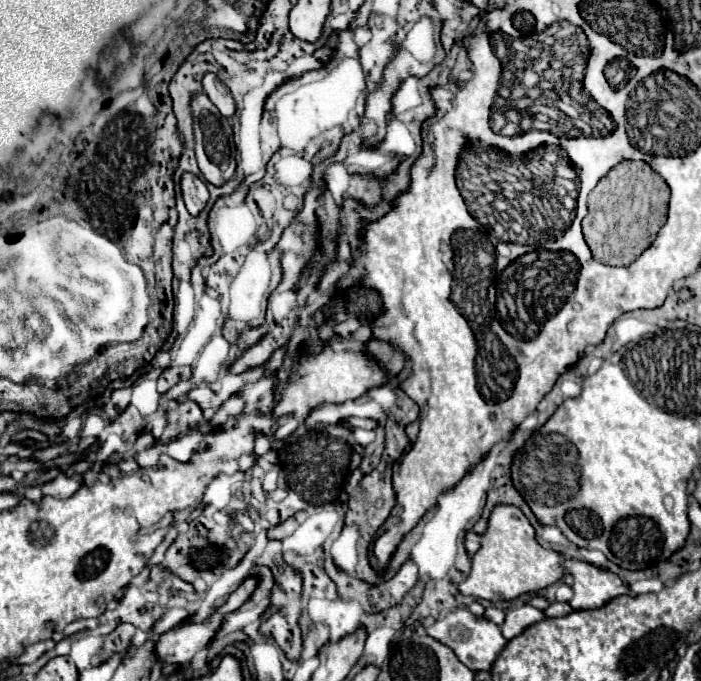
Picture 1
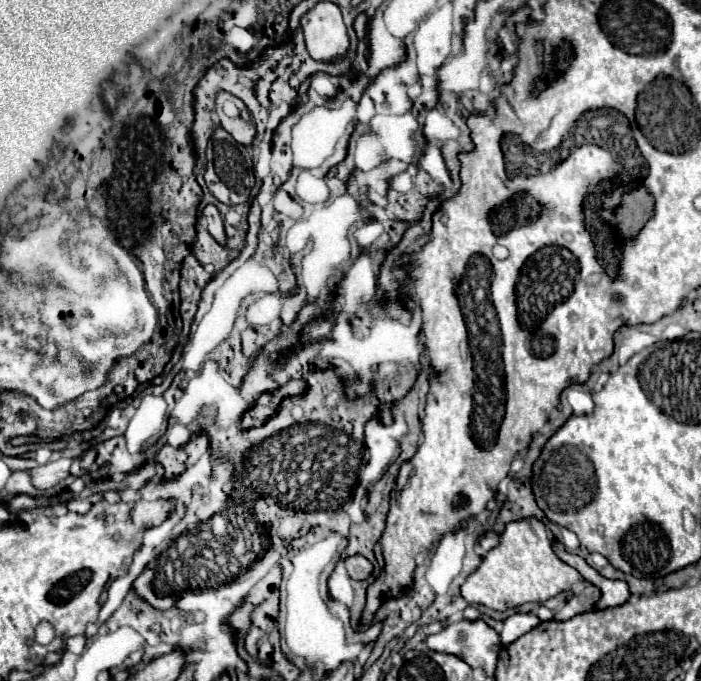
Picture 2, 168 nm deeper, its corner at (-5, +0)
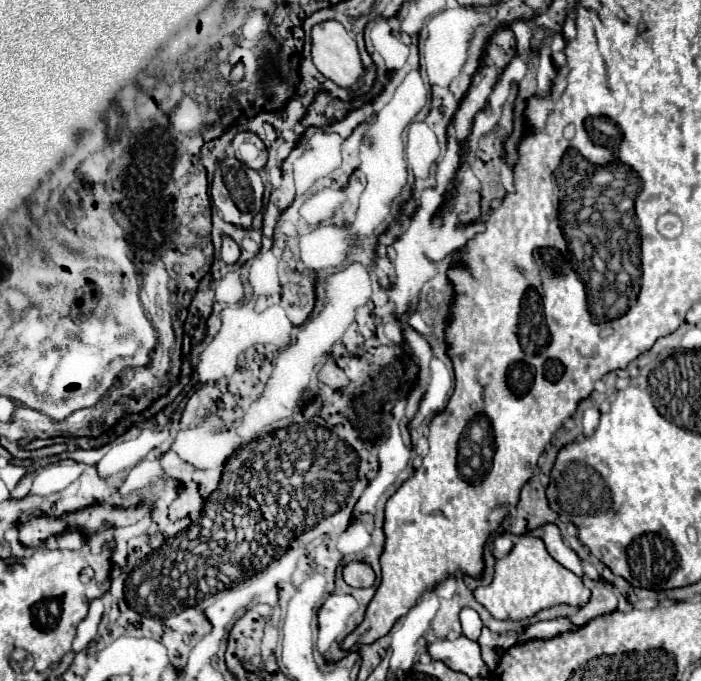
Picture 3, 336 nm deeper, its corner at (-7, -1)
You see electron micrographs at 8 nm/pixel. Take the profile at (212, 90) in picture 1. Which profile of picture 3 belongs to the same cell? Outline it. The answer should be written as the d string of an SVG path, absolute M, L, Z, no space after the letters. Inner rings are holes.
M252 132L236 134L232 148L234 148L234 156L240 162L244 162L248 168L260 172L266 166L266 146L256 134Z

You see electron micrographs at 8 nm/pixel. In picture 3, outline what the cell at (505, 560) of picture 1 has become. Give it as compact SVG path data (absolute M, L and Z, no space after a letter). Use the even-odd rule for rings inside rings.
M520 536L512 552L496 562L492 584L476 588L474 596L498 620L524 620L558 604L580 608L590 600L590 590L582 584L580 576L566 570L548 554L538 536Z

